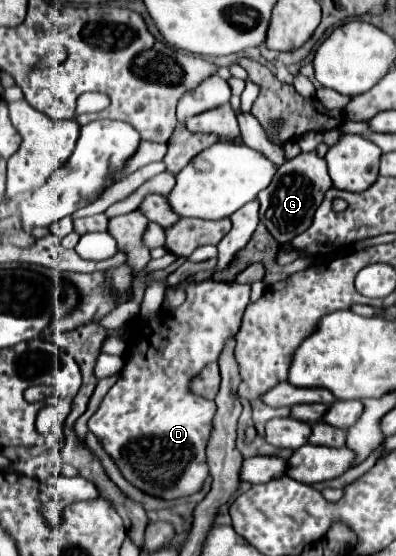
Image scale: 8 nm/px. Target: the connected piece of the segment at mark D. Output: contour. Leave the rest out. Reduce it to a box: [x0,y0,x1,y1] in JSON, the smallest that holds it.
[89,280,251,500]

